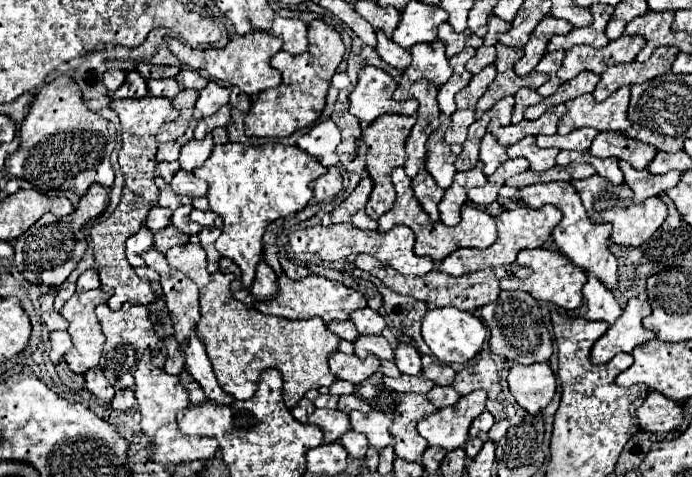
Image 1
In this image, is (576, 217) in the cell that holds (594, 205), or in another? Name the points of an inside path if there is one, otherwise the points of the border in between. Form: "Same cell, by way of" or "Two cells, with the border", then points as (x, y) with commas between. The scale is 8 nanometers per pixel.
Two cells, with the border (571, 182), (571, 185), (581, 196), (583, 207), (585, 207), (589, 219), (596, 224), (610, 223), (610, 226), (612, 226), (610, 238), (612, 244)

